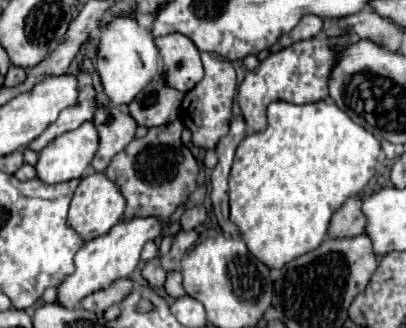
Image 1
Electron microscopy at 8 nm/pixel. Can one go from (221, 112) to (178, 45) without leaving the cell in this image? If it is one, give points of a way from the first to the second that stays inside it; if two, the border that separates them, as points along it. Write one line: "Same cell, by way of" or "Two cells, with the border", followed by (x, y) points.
Two cells, with the border (185, 93), (192, 90), (204, 77), (201, 53)

